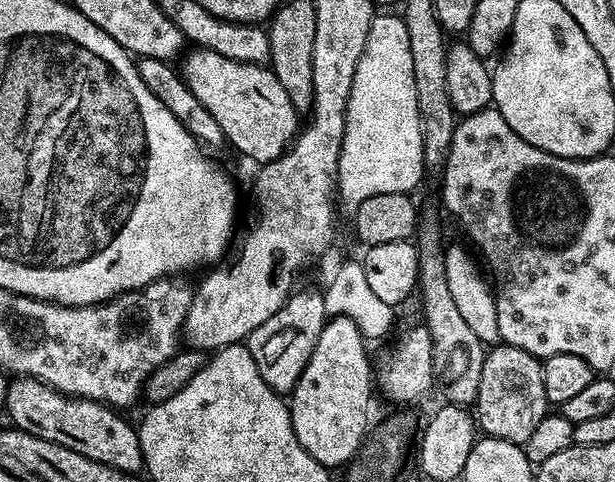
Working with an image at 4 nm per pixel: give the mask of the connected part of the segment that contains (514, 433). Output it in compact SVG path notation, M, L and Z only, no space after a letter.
M501 342L484 356L482 381L478 381L478 393L474 404L474 418L485 436L523 445L530 441L538 421L549 414L546 397L544 364L536 356Z

